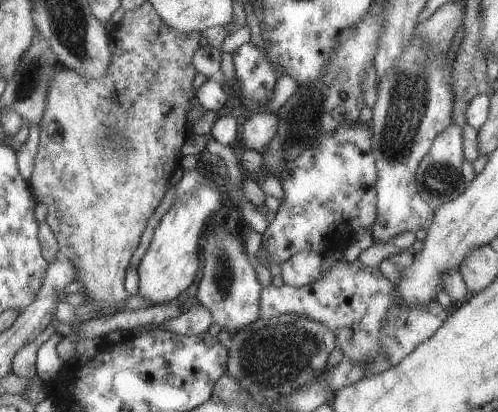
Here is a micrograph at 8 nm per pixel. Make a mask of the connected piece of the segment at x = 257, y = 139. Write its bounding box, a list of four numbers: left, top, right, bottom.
[242,113,279,151]

